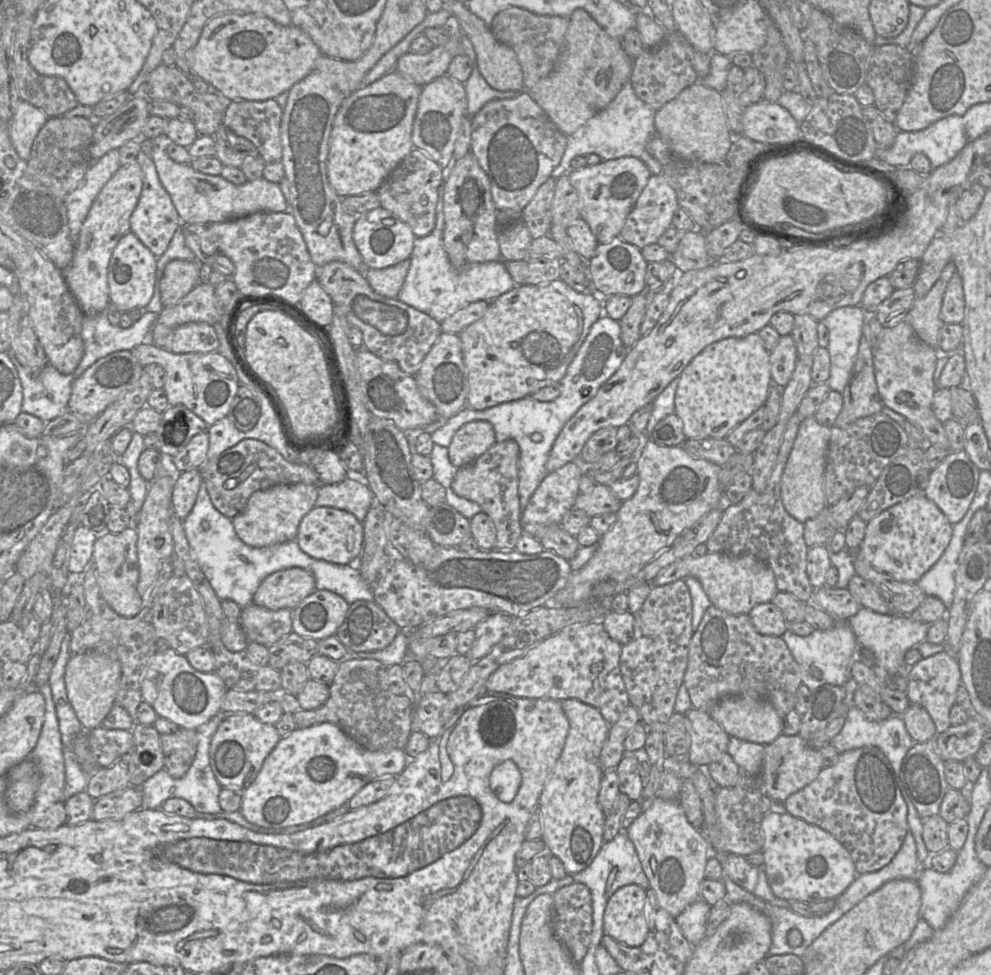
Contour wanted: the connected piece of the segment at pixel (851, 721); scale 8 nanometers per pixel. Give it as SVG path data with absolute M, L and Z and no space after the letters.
M852 704L847 714L846 721L841 731L830 741L830 743L840 754L860 748L876 747L880 749L890 762L896 778L900 780L900 771L903 759L908 750L915 744L905 728L905 724L899 715L892 714L885 720L868 720L864 713Z

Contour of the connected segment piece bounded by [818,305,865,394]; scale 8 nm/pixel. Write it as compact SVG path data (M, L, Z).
M860 305L856 306L844 306L837 308L830 312L823 320L818 322L823 322L829 330L829 344L828 351L830 355L831 369L830 377L828 379L828 385L833 391L837 391L842 394L855 365L856 357L858 354L860 339L862 337L863 323L865 320L865 311Z

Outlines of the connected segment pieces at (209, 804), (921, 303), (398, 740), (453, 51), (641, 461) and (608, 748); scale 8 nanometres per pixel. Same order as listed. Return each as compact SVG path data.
M220 711L209 721L195 729L197 734L196 756L191 767L182 778L175 779L170 776L165 769L162 769L146 780L142 786L140 786L143 793L142 808L159 809L169 798L182 798L188 801L197 813L218 814L222 812L219 804L219 793L222 787L218 783L211 769L209 749L213 735L226 716L226 713Z
M948 263L931 290L923 297L916 297L906 316L916 335L934 348L938 348L938 335L944 324L940 318L944 293L955 272L955 264Z
M375 659L340 661L327 701L313 710L293 713L297 728L332 723L341 728L358 745L370 751L404 749L411 734L413 702L411 694L396 695L388 685L387 668Z
M453 16L449 18L443 28L446 28L449 33L449 40L446 44L434 47L424 55L407 52L398 59L395 71L420 87L447 74L451 61L457 55L462 54L463 32Z
M652 439L647 441L642 455L636 462L639 485L635 494L621 503L617 512L617 520L598 542L598 549L588 562L579 570L572 571L568 581L552 598L547 606L570 608L591 601L591 590L598 582L611 577L630 577L673 542L701 517L724 504L720 489L719 473L721 466L704 459L698 459L689 454L683 446L660 446Z
M630 704L621 713L618 721L610 725L608 737L599 757L600 766L604 771L616 769L625 755L625 739L639 722L641 720L638 710Z

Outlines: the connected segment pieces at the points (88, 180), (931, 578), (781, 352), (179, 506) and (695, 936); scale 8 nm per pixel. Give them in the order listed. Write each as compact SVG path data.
M118 149L110 150L93 161L81 184L65 197L70 236L75 244L94 200L120 166Z
M967 515L965 519L961 519L953 526L952 537L944 553L930 570L917 581L917 585L926 596L939 598L948 610L954 598L958 558L972 517L973 515Z
M781 336L778 345L770 352L772 383L784 388L792 377L797 360L797 347L793 336Z
M190 469L176 474L172 494L173 513L184 520L194 507L202 482L200 469Z
M699 898L675 918L683 936L693 946L708 936L706 921L710 909L711 906Z

